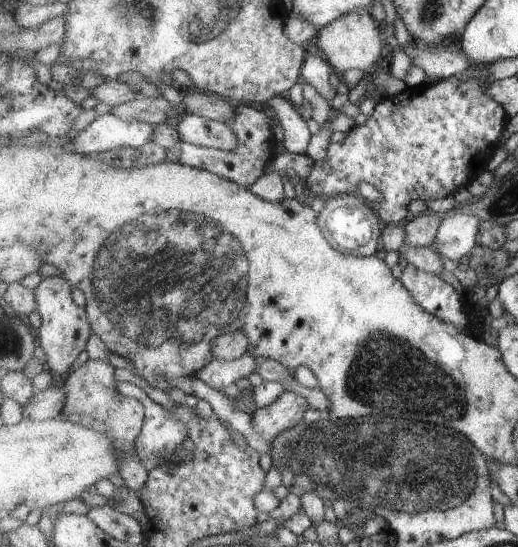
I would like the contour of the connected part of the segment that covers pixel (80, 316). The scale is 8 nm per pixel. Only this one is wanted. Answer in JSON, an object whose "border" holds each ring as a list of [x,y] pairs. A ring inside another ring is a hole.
{"border":[[[61,273],[46,278],[36,291],[37,311],[42,319],[39,342],[47,360],[46,365],[56,383],[67,379],[67,373],[78,365],[78,357],[88,349],[92,328],[85,308],[73,301],[73,283]]]}

